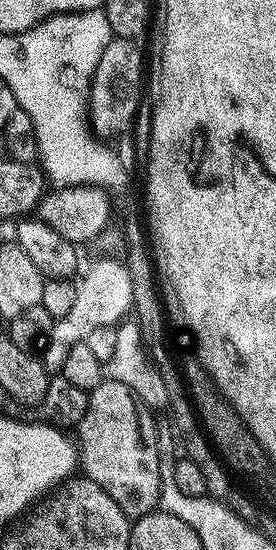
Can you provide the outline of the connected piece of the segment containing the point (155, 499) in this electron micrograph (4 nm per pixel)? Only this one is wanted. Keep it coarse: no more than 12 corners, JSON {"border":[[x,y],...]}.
{"border":[[104,378],[77,464],[129,518],[159,508],[156,421]]}

